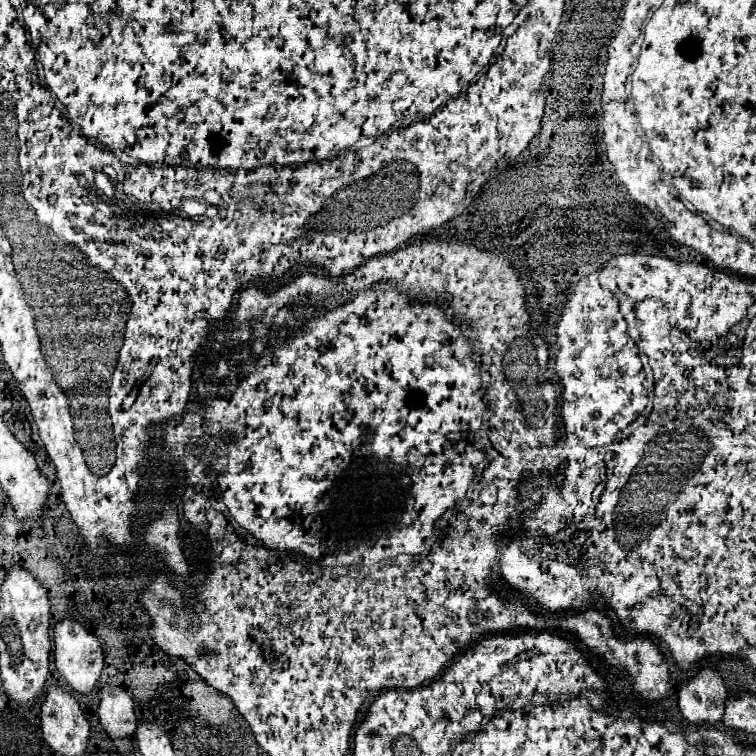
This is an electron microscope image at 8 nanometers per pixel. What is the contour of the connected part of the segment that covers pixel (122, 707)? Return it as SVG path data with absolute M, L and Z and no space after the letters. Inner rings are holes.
M104 684L100 688L98 716L100 724L104 726L110 738L130 738L136 730L136 714L132 698L120 686Z

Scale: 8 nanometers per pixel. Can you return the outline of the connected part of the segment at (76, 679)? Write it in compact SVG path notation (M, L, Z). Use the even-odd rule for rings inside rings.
M62 618L54 626L54 664L58 672L68 680L70 688L80 694L90 694L96 686L102 666L104 666L104 654L98 638L88 632L80 622L72 618Z

